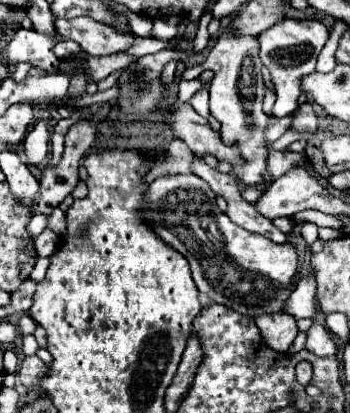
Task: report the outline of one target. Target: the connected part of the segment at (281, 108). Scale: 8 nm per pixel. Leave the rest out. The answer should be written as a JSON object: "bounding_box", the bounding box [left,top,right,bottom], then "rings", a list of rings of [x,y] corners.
{"bounding_box":[258,19,328,117],"rings":[[[284,19],[274,23],[270,29],[258,35],[260,43],[260,59],[270,69],[272,81],[276,85],[276,103],[274,103],[274,117],[286,117],[298,109],[298,77],[314,71],[316,57],[324,43],[328,41],[328,29],[320,21],[298,21],[298,19]]]}

